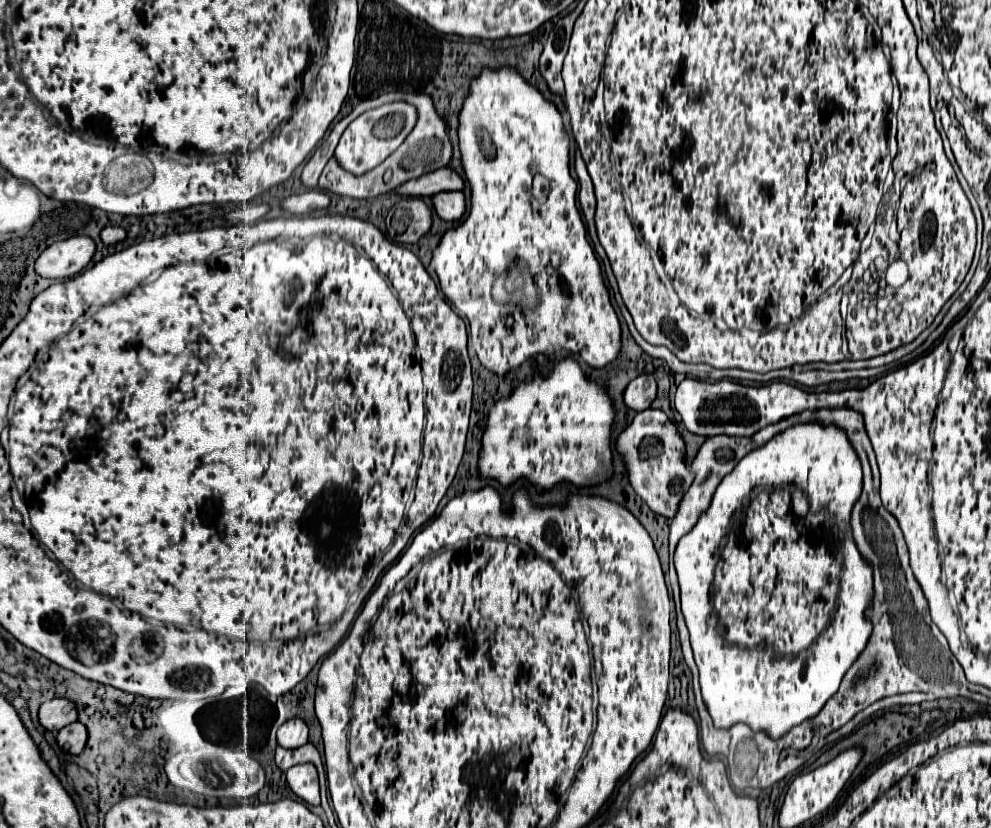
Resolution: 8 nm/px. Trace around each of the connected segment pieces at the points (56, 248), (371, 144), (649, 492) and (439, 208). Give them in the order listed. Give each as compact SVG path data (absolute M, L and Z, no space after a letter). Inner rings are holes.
M71 236L47 246L37 258L35 272L43 278L63 280L79 274L91 262L95 242L89 236Z
M393 102L393 104L383 104L375 110L367 110L361 116L357 116L347 130L343 132L337 148L335 148L335 160L341 164L341 168L347 168L347 172L359 176L375 166L379 166L391 152L395 152L407 134L411 132L413 124L417 120L415 108L403 102ZM387 134L387 136L385 136Z
M647 408L635 416L635 420L617 436L615 450L621 454L623 464L627 468L629 482L637 496L661 516L673 518L679 500L683 498L685 490L691 486L693 476L687 470L685 458L685 444L677 432L677 426L661 412Z
M439 192L431 198L433 210L439 214L439 218L453 222L459 220L465 212L465 196L461 192Z

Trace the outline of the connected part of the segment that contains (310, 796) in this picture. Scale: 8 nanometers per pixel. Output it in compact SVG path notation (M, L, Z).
M297 764L285 772L287 784L301 800L311 806L319 806L319 782L313 764Z

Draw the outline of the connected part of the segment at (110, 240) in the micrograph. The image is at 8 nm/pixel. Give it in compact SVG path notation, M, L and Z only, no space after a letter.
M107 226L101 230L101 240L103 244L115 244L119 240L125 238L125 230L123 228L115 228L115 226Z

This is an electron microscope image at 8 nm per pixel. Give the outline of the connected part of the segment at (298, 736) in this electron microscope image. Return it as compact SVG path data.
M301 718L287 720L279 730L277 730L277 744L281 748L299 748L307 742L307 726Z

